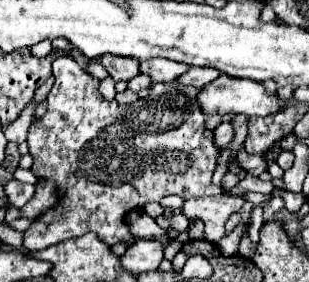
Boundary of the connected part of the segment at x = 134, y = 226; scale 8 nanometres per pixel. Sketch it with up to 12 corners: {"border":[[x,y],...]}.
{"border":[[131,211],[127,223],[135,239],[169,241],[161,227],[145,211]]}

